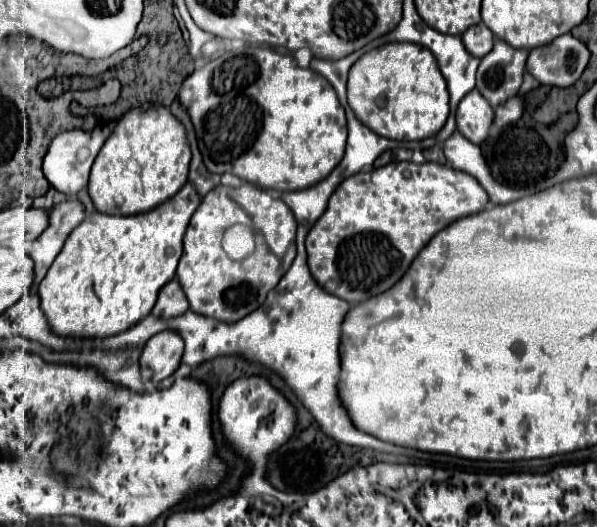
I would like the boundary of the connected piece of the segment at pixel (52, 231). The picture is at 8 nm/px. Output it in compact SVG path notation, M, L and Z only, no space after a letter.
M62 201L52 207L48 213L48 227L42 231L38 239L32 241L30 257L34 261L34 281L30 293L38 293L38 285L46 275L48 267L54 263L58 251L66 243L70 231L74 231L86 217L86 209L82 201Z

